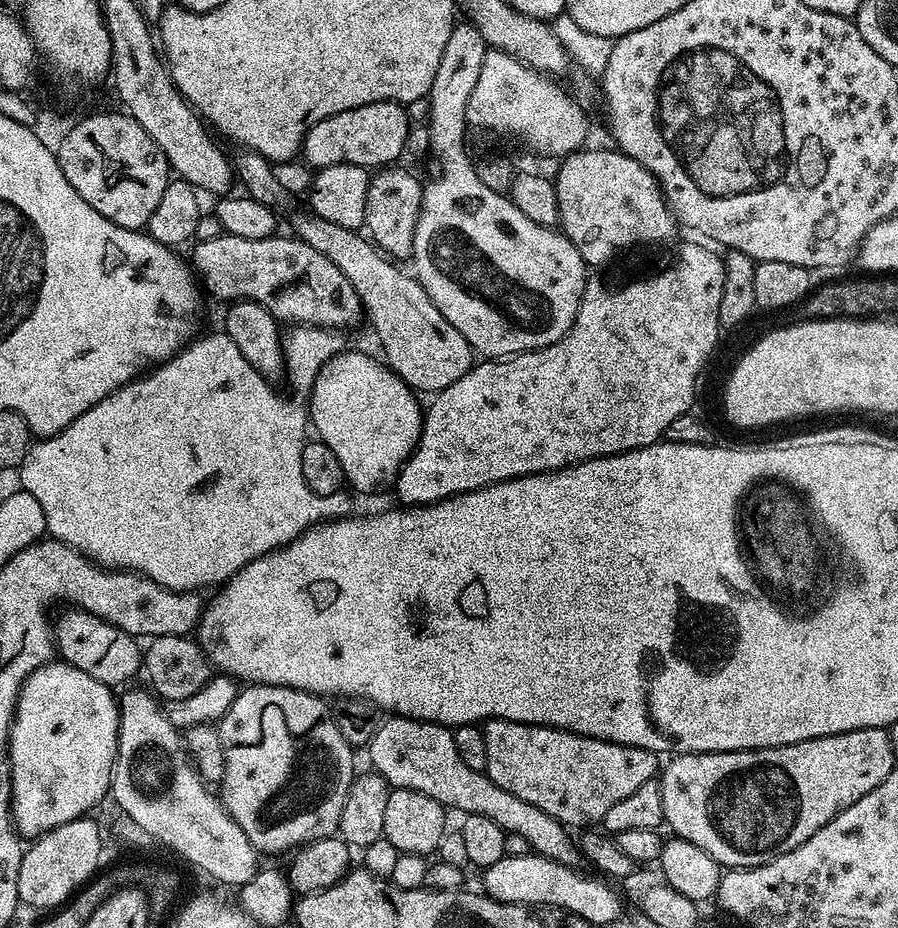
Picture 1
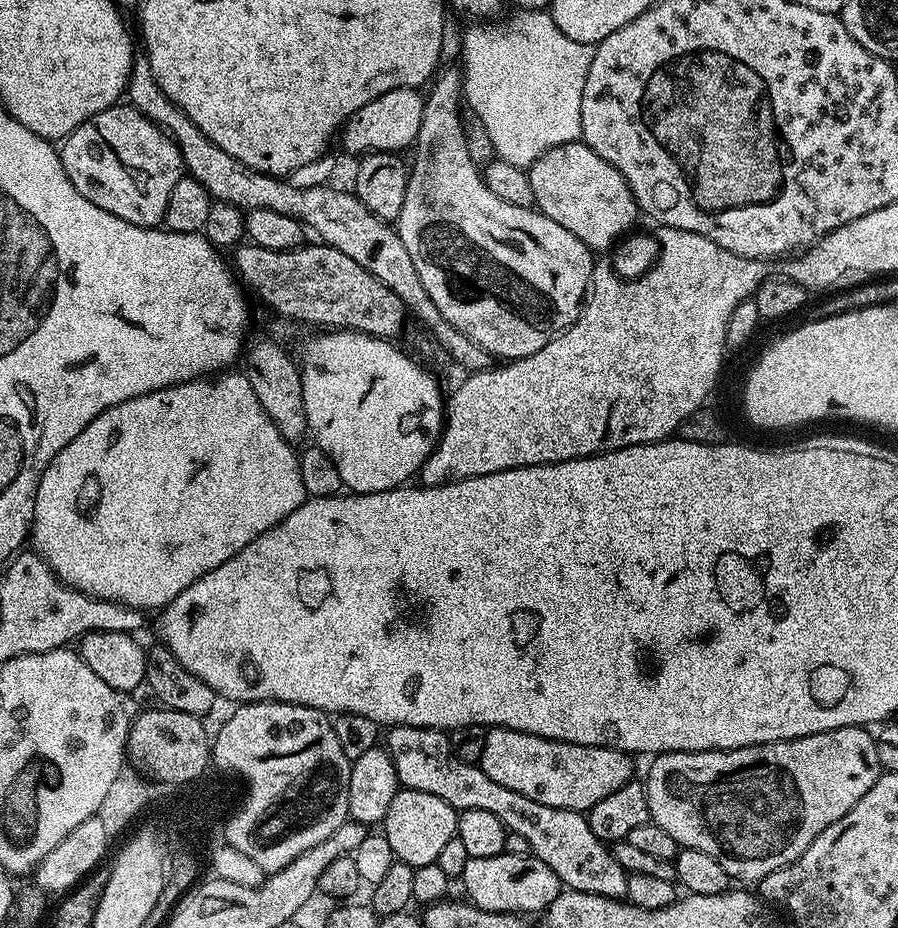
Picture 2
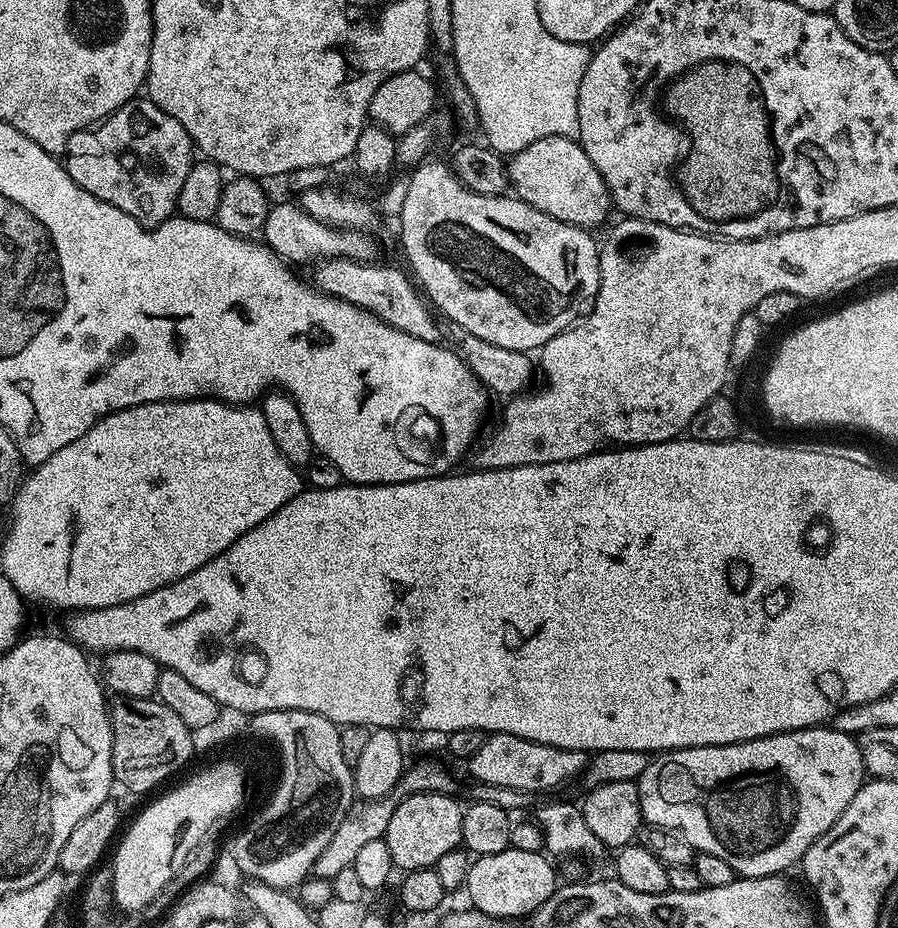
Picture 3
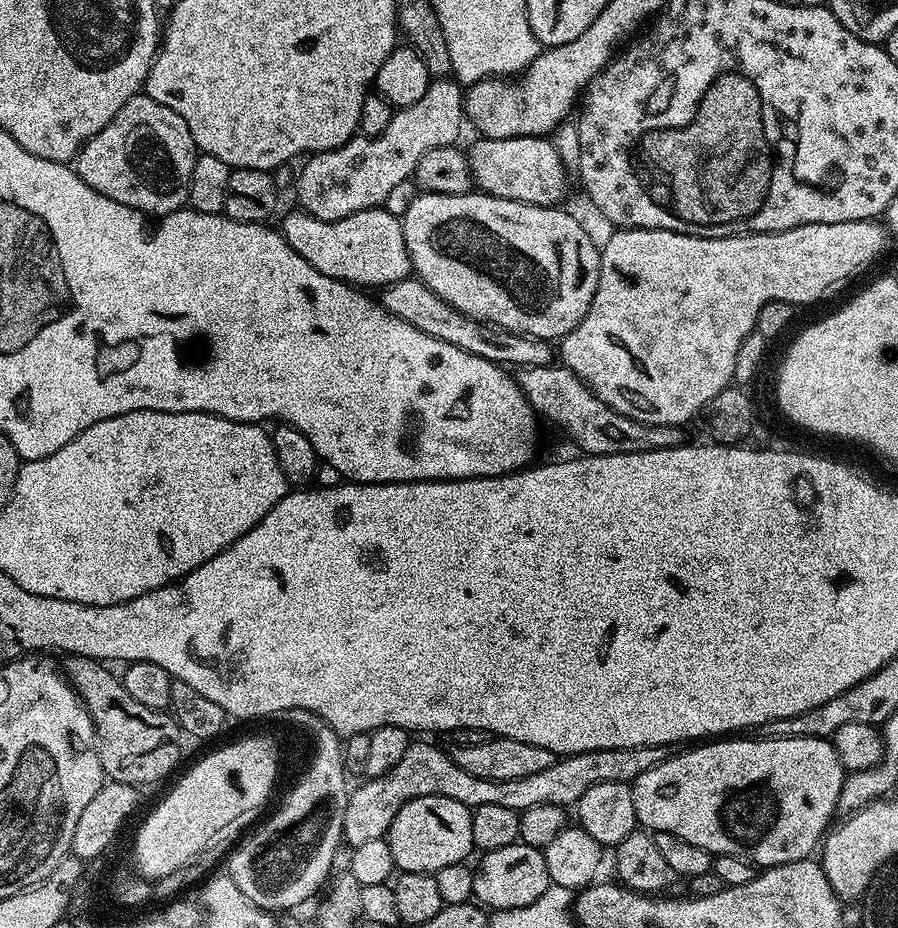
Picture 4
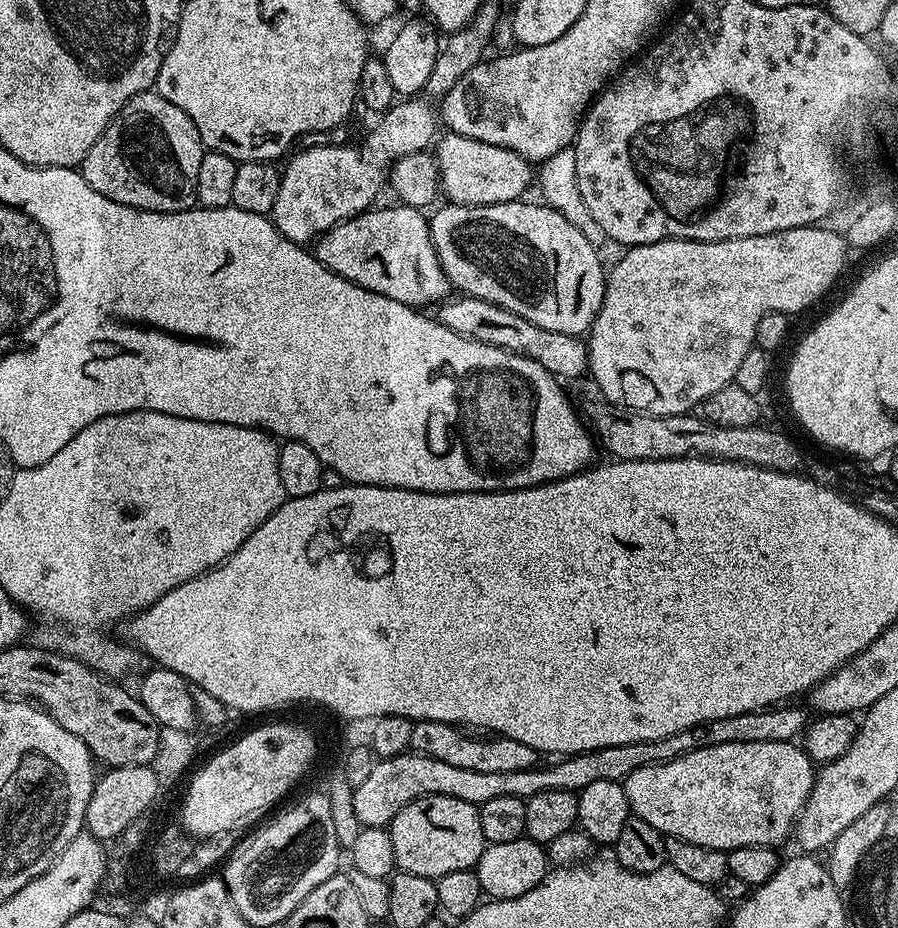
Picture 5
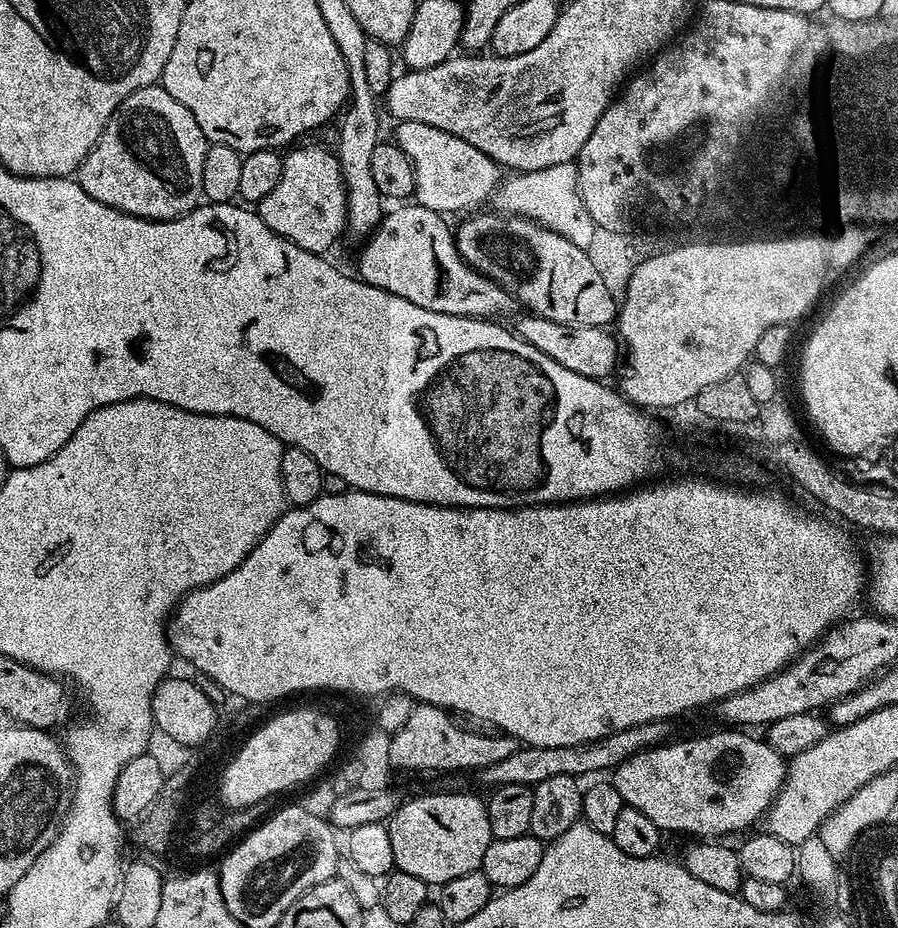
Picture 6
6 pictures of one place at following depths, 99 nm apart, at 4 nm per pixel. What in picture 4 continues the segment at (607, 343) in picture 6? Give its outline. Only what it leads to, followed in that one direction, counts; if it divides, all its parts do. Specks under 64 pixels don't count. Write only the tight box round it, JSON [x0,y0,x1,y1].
[378,278,554,368]

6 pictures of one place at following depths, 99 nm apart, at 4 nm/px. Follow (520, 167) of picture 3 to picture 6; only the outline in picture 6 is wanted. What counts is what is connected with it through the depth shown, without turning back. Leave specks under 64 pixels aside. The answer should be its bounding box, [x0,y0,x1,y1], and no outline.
[394,120,502,214]

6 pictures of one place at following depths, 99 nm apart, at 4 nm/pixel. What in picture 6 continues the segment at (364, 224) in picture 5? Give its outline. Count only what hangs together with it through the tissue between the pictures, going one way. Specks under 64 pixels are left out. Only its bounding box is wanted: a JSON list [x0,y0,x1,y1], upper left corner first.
[359,202,517,318]

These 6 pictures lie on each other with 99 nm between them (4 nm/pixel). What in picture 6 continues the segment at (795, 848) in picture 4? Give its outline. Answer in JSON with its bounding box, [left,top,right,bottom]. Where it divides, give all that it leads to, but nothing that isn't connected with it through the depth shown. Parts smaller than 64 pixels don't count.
[610,730,786,838]

